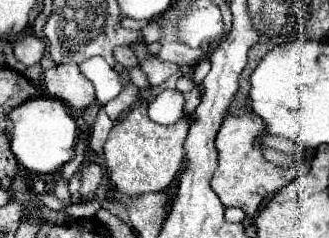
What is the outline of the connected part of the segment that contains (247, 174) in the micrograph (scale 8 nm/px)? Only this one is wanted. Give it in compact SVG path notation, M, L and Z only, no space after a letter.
M245 106L243 110L239 110L239 114L227 114L223 118L223 124L221 124L221 128L217 132L217 140L215 140L215 146L219 152L219 166L213 174L211 186L217 192L223 206L237 206L237 208L245 210L247 216L253 216L257 212L259 204L265 198L269 198L273 192L277 192L293 178L307 172L311 158L313 158L313 152L307 150L301 154L301 160L295 166L275 166L273 162L265 160L263 146L259 142L261 136L265 134L265 130L267 128L261 122L261 116L257 116L257 112L253 112L249 106Z

